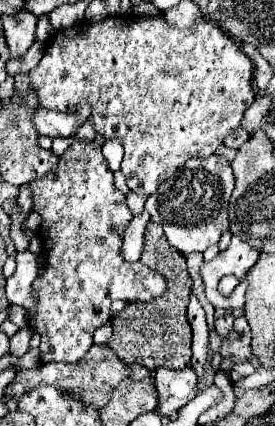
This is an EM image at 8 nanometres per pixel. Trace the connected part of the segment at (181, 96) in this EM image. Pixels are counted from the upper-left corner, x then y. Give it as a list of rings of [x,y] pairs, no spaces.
[[[109,16],[99,24],[81,20],[53,36],[29,78],[43,108],[72,113],[78,100],[89,100],[95,132],[105,138],[121,138],[125,148],[121,172],[127,178],[127,186],[145,196],[151,196],[189,158],[215,154],[223,138],[239,126],[243,112],[255,100],[251,60],[211,20],[197,20],[183,30],[171,28],[163,16]]]

